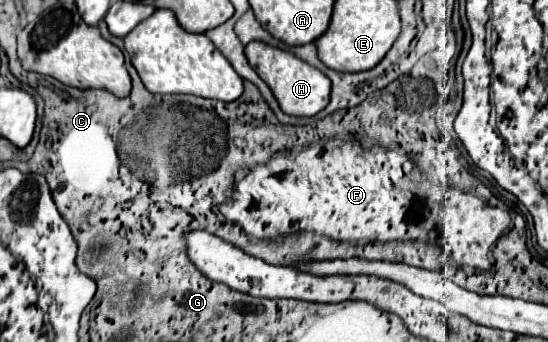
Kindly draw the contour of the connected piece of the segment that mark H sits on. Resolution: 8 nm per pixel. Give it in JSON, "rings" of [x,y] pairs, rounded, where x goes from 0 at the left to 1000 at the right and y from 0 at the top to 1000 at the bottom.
{"rings":[[[465,117],[447,135],[447,164],[454,187],[473,211],[473,222],[498,257],[502,287],[509,292],[509,310],[516,316],[516,327],[535,339],[575,339],[600,304],[600,287],[604,287],[600,228],[575,193],[542,170],[538,158]]]}

